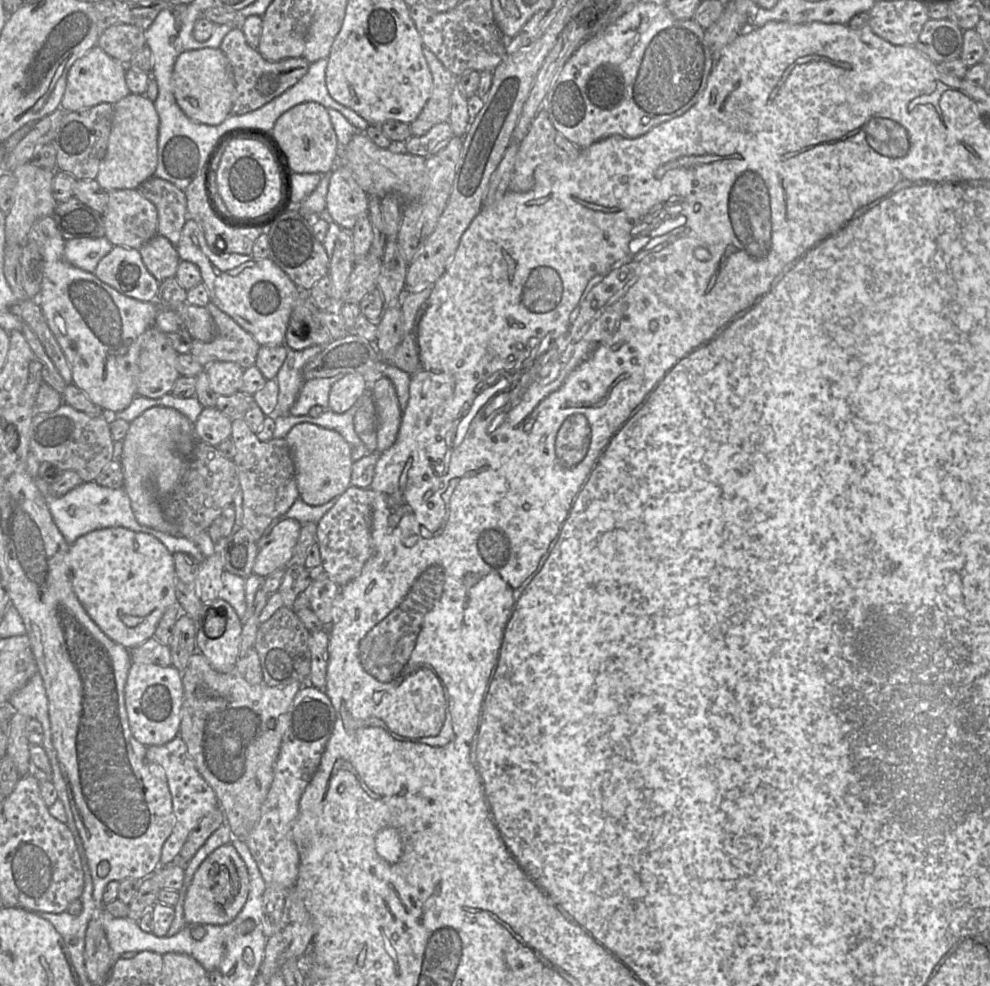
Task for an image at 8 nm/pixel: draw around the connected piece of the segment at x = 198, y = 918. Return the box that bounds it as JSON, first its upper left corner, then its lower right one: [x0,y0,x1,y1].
[184,844,249,925]

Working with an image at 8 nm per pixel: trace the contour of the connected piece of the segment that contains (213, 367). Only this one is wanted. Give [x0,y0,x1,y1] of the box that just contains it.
[204,361,244,396]

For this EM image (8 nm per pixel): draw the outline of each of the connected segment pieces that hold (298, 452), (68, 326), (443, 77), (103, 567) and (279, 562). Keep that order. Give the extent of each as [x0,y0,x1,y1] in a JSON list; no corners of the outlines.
[[286,423,351,505],[28,217,217,415],[411,48,457,136],[68,527,177,650],[252,518,301,578]]

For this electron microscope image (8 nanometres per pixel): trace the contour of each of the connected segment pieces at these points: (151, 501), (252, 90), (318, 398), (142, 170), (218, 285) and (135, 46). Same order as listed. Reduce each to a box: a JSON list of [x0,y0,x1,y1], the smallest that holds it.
[[119,407,194,536],[219,26,310,115],[289,373,346,416],[96,93,159,192],[176,218,300,346],[97,25,146,65]]

